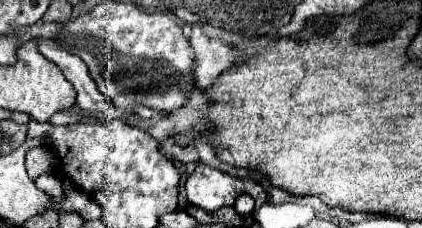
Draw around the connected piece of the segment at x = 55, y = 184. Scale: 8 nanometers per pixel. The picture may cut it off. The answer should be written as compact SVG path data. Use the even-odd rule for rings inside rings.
M52 173L42 174L35 180L35 184L54 199L60 200L63 198L62 183L52 175Z

